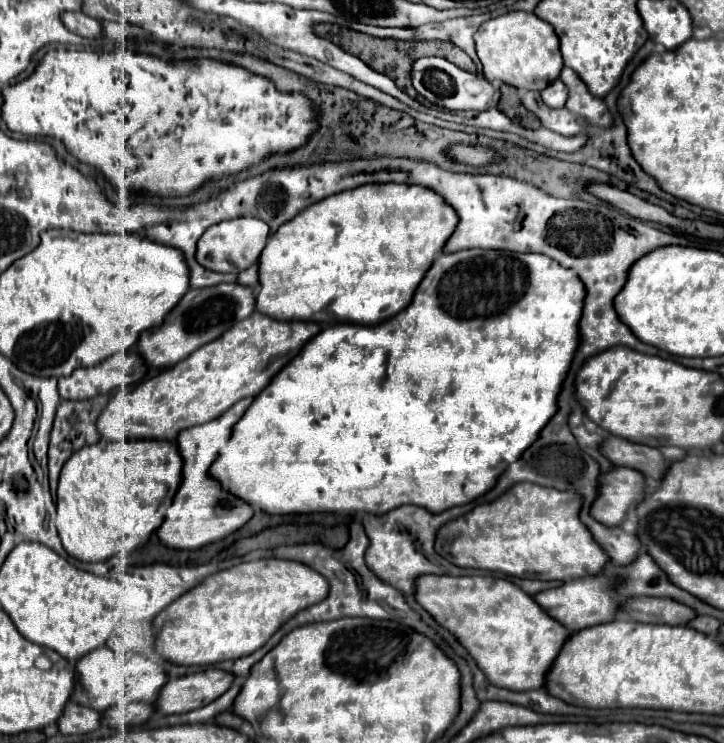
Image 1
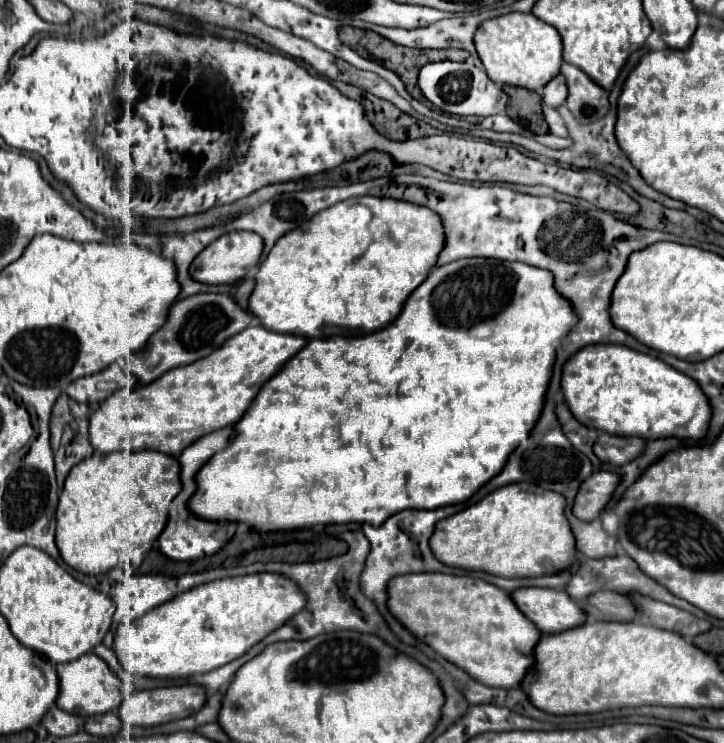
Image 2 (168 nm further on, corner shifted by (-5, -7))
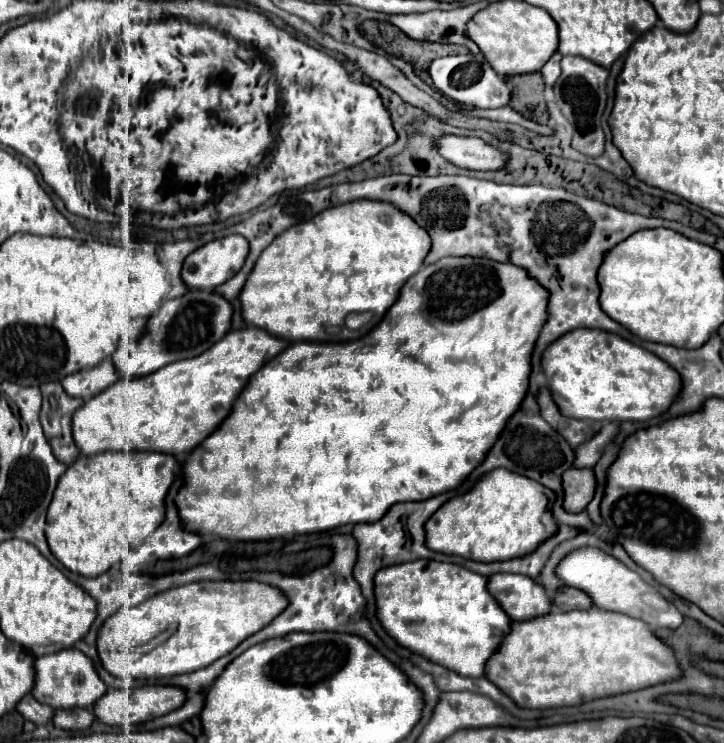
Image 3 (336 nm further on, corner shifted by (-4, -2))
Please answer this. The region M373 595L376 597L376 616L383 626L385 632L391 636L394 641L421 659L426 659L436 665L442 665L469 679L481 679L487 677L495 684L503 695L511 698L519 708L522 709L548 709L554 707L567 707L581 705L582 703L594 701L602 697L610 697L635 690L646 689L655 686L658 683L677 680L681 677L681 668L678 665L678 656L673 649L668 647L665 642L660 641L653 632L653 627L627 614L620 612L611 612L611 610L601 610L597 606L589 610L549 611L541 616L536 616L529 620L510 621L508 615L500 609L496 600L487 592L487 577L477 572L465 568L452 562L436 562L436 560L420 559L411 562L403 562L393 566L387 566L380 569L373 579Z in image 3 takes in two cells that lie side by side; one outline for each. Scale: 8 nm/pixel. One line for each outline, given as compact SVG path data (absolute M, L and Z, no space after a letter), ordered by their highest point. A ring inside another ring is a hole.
M420 559L384 567L373 579L373 595L378 621L401 648L469 679L485 677L488 660L508 635L511 624L508 615L487 592L487 577L452 562Z
M594 605L589 610L549 611L529 620L511 621L508 635L488 660L485 677L519 708L548 709L581 705L677 680L682 675L678 659L673 649L656 637L650 625L627 614L601 610Z

